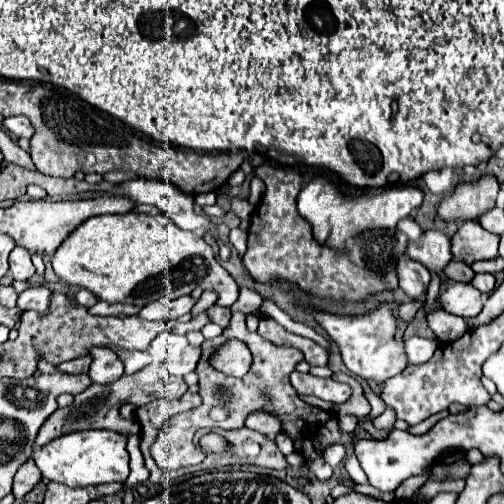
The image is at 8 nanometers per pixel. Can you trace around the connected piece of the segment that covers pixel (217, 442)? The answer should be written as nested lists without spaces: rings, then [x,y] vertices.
[[[208,433],[200,439],[200,447],[206,451],[206,453],[222,453],[222,451],[228,451],[232,445],[218,433]]]

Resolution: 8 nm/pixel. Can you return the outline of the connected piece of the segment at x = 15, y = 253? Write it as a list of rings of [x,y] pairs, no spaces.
[[[14,247],[10,253],[10,275],[18,281],[28,281],[34,275],[34,265],[24,247]]]

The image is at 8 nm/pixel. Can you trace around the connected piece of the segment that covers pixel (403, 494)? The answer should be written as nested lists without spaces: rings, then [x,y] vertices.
[[[430,469],[424,473],[424,475],[420,475],[420,477],[412,477],[412,479],[406,479],[400,487],[398,487],[398,491],[394,493],[396,495],[396,499],[410,499],[412,495],[414,495],[414,491],[428,479],[428,475],[430,475]]]

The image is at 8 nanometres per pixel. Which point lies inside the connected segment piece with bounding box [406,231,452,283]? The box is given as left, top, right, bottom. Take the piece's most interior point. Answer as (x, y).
(433, 250)

